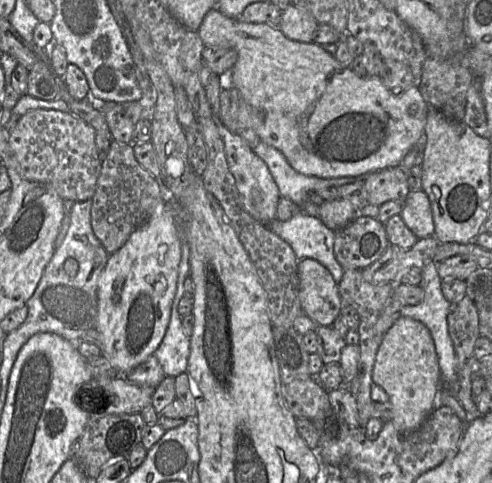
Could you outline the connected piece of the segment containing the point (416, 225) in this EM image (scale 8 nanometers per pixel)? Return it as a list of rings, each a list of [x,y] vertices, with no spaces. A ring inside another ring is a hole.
[[[423,190],[408,194],[400,215],[418,239],[434,235],[435,223],[431,202]]]

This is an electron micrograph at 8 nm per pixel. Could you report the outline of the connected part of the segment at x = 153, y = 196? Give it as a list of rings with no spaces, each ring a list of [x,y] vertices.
[[[111,141],[91,199],[92,230],[107,253],[119,250],[131,233],[148,221],[159,205],[166,205],[161,184],[139,164],[131,144]]]

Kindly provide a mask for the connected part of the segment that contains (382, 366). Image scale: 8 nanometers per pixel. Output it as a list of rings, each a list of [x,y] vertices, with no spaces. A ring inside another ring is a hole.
[[[400,316],[385,333],[372,370],[373,383],[382,387],[393,409],[392,423],[400,433],[418,429],[437,407],[441,372],[430,330],[422,322]]]

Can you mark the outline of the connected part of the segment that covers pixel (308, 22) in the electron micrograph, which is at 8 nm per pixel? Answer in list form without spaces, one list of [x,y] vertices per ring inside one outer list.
[[[290,4],[281,14],[279,28],[291,40],[312,43],[318,25],[307,11]]]

